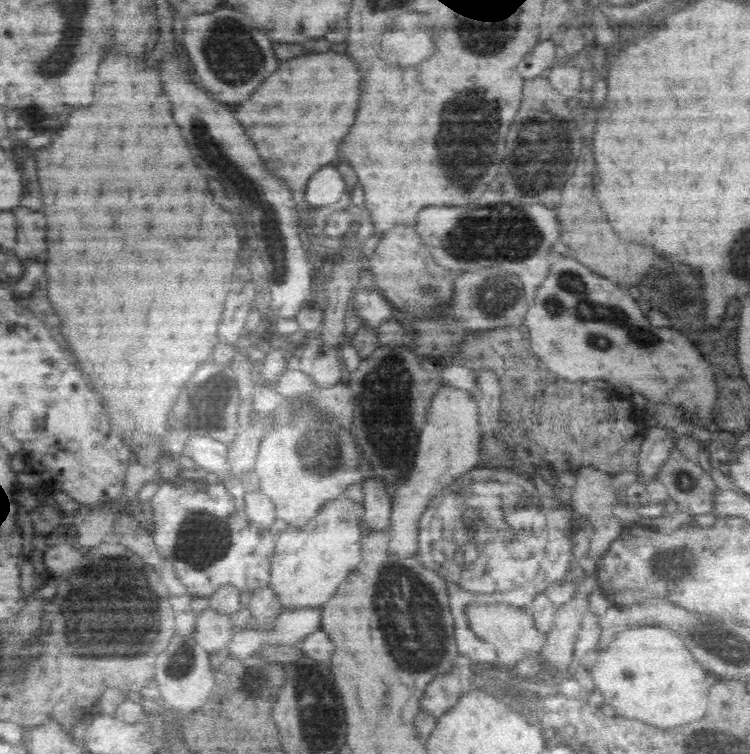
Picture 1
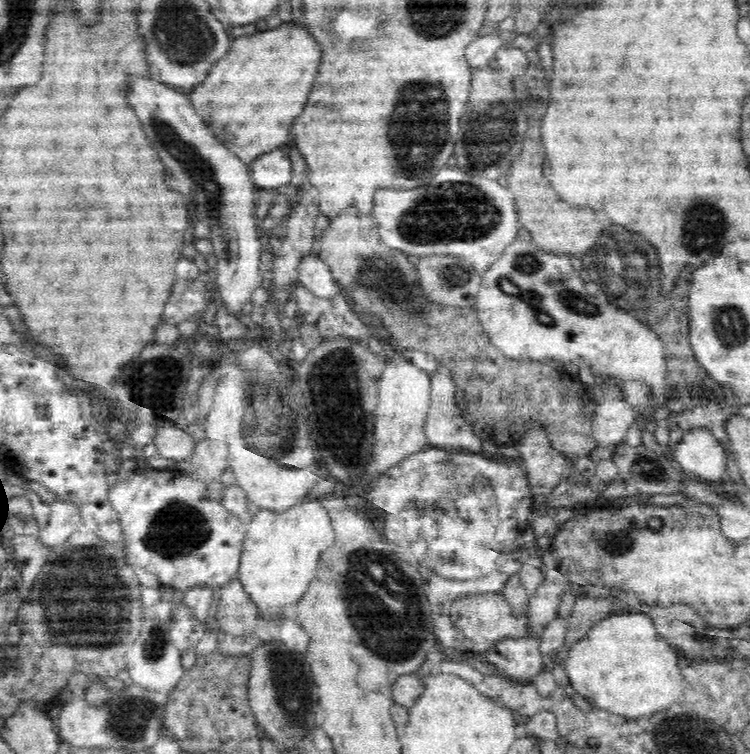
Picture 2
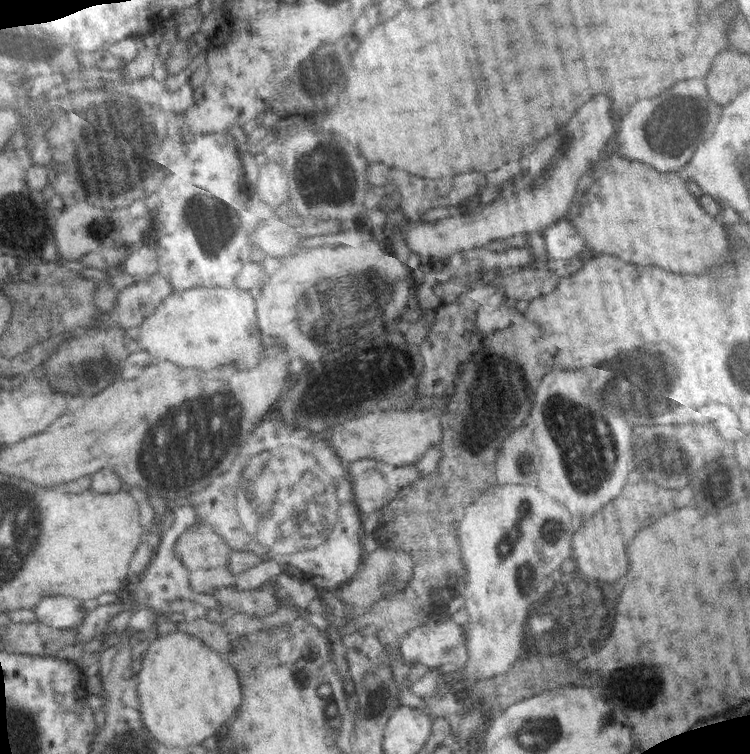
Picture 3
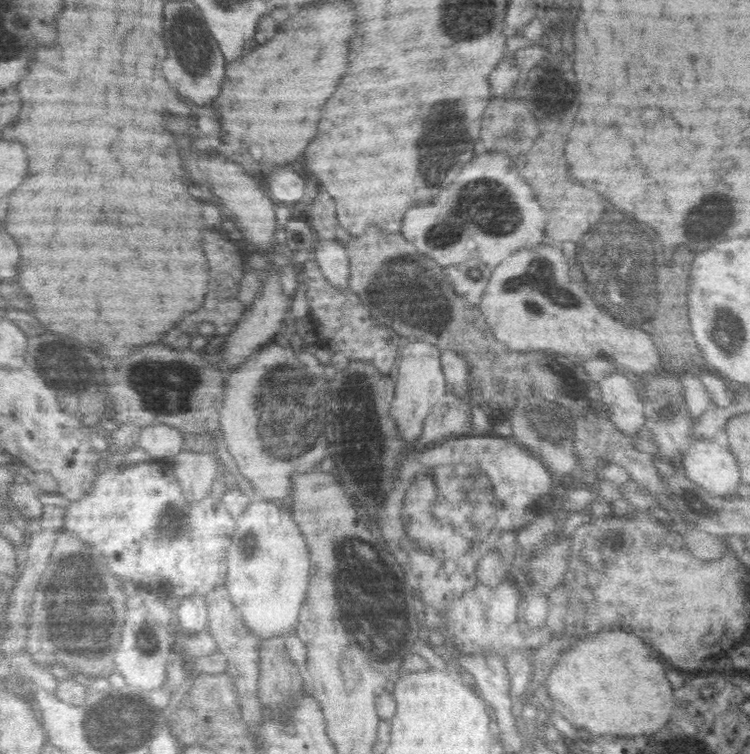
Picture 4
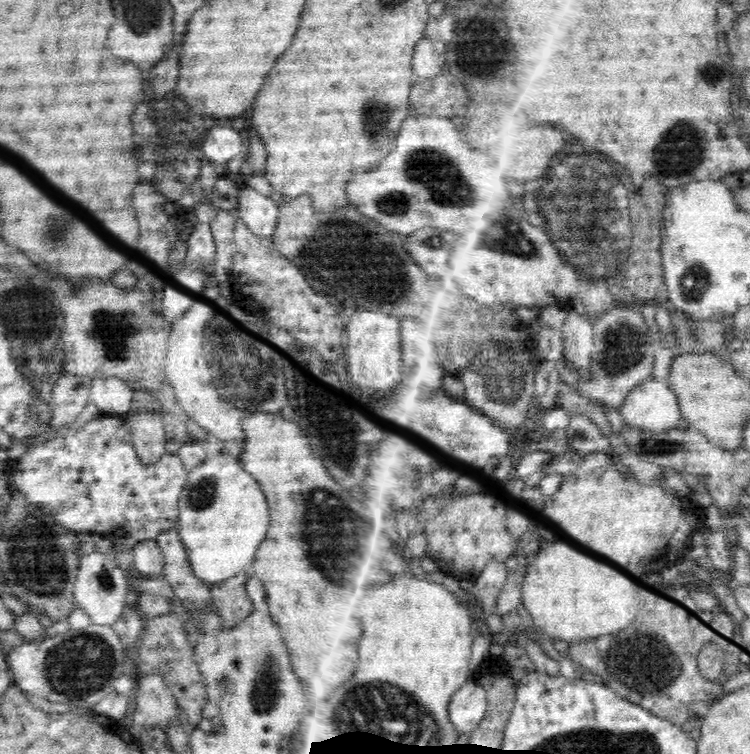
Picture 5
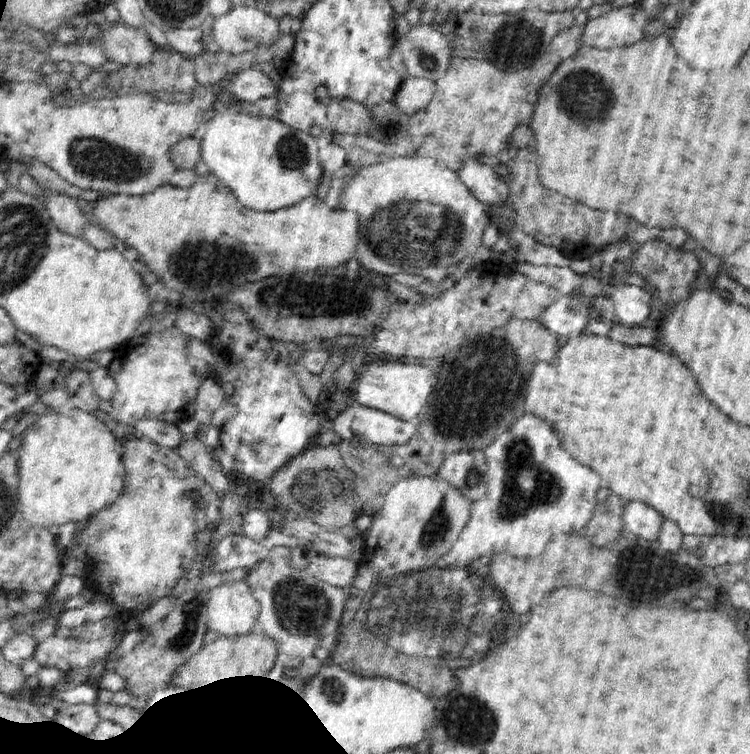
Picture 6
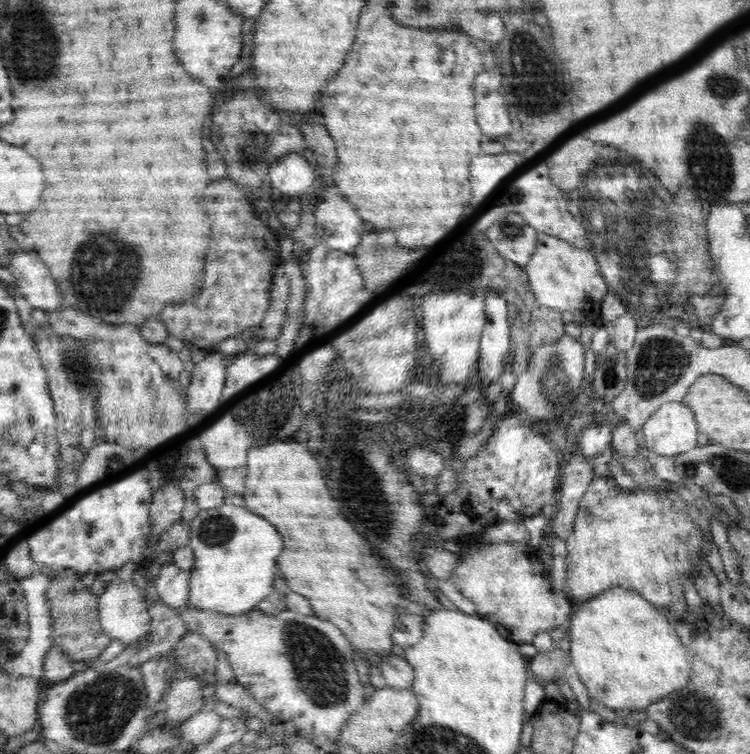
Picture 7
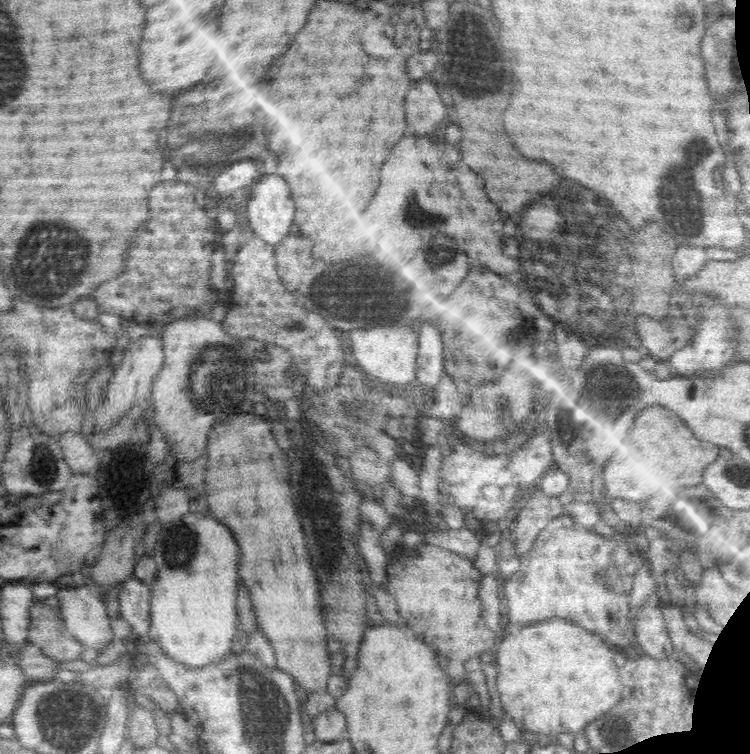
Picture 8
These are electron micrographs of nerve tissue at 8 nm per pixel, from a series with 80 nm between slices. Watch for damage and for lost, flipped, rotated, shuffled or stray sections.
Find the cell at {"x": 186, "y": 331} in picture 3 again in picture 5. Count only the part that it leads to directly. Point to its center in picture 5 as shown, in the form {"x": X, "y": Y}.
{"x": 224, "y": 516}

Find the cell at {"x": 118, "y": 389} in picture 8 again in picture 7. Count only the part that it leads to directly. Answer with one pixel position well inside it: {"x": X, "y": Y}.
{"x": 208, "y": 382}

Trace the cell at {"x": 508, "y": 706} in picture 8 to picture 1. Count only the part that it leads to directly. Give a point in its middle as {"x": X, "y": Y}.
{"x": 647, "y": 673}

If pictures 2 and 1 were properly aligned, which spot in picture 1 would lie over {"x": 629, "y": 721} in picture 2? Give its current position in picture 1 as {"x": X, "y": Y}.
{"x": 655, "y": 735}

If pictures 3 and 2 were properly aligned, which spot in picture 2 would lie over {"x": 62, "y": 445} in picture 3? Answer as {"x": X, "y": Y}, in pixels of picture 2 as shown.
{"x": 355, "y": 730}

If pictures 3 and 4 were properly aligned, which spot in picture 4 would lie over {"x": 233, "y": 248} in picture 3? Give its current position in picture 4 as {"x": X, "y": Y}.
{"x": 203, "y": 506}

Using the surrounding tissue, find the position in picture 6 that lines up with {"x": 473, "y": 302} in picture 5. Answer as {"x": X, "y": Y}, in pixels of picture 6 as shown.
{"x": 392, "y": 483}

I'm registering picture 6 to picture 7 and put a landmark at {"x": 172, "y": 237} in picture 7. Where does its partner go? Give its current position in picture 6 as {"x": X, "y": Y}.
{"x": 602, "y": 170}

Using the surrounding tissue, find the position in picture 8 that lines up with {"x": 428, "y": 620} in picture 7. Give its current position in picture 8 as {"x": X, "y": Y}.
{"x": 366, "y": 650}

